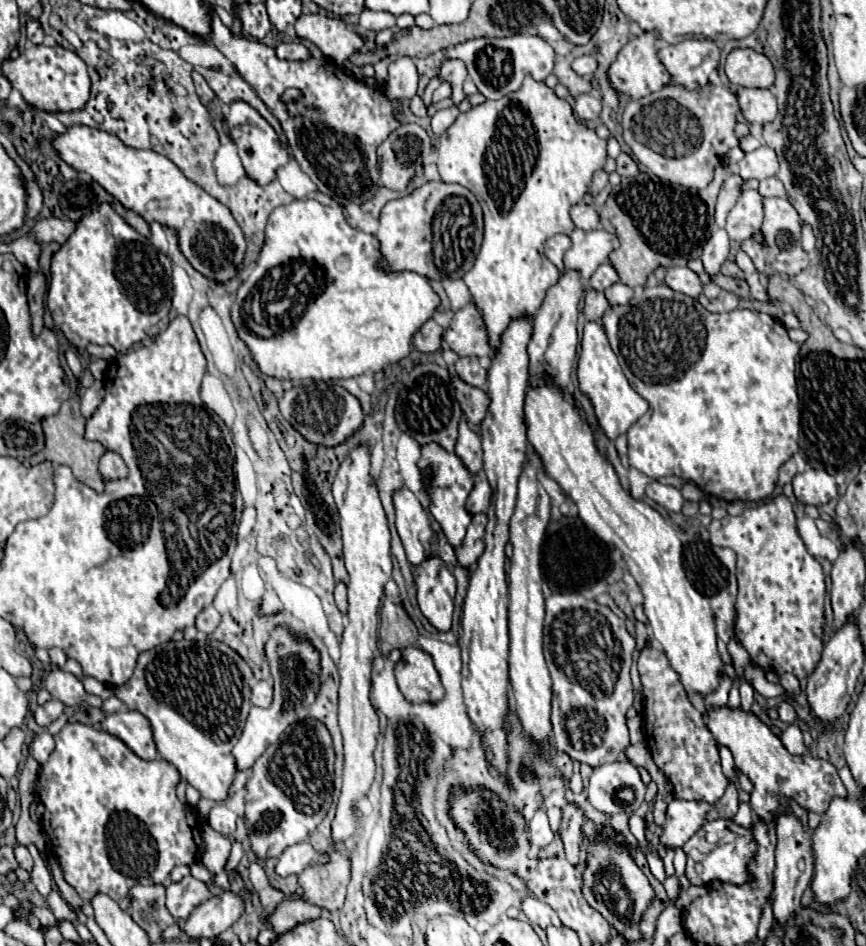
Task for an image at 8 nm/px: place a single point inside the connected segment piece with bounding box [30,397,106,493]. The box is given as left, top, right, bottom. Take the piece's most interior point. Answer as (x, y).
(65, 445)

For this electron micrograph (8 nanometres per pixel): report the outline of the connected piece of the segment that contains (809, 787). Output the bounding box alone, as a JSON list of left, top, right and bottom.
[706,707,848,821]

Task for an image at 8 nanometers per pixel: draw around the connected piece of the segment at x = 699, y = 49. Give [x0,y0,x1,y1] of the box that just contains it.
[658,39,720,91]

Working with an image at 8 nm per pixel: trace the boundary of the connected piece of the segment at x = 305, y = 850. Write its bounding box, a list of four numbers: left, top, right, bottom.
[276,841,316,877]

